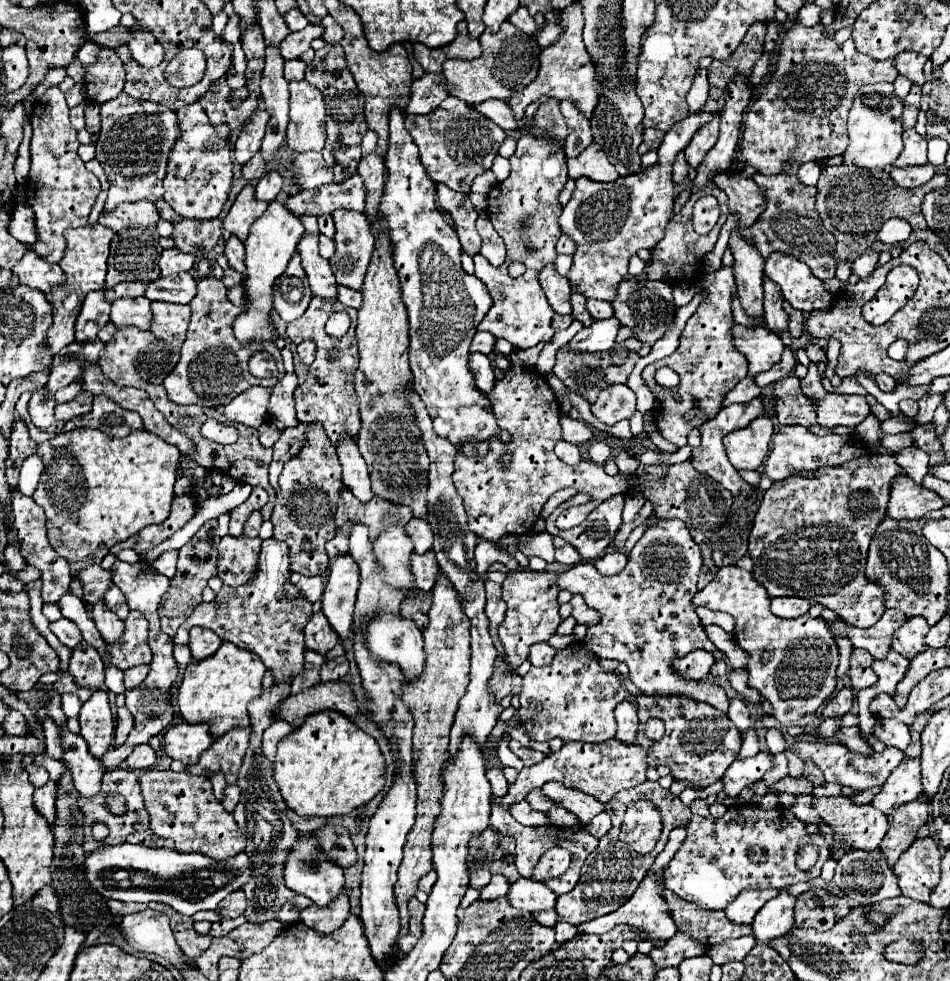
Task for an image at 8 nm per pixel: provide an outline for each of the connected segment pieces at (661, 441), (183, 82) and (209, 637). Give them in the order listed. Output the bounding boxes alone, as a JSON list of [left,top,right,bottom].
[[647,432,678,453],[164,49,206,87],[188,627,222,661]]

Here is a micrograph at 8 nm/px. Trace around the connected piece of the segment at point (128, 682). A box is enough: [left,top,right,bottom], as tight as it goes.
[124,665,148,689]

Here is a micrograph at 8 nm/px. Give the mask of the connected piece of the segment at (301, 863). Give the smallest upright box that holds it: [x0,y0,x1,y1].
[284,833,344,907]

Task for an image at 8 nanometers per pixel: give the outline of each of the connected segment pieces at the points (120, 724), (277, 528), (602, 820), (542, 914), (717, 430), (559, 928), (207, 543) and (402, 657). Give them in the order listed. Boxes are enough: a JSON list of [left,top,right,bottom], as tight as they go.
[[114,707,134,745],[270,423,342,577],[584,811,612,839],[532,909,556,927],[690,395,764,495],[554,923,578,943],[158,519,220,639],[366,613,424,681]]

